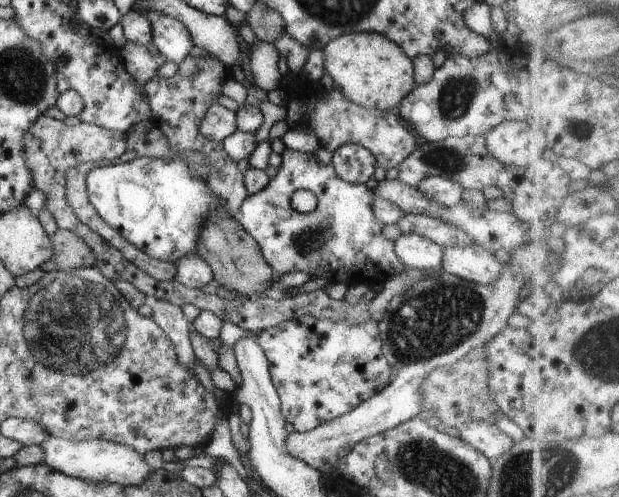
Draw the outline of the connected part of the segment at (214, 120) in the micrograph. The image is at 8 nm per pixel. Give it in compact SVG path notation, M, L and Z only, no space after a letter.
M218 103L207 109L203 121L199 123L199 133L211 141L222 142L237 131L237 113Z

